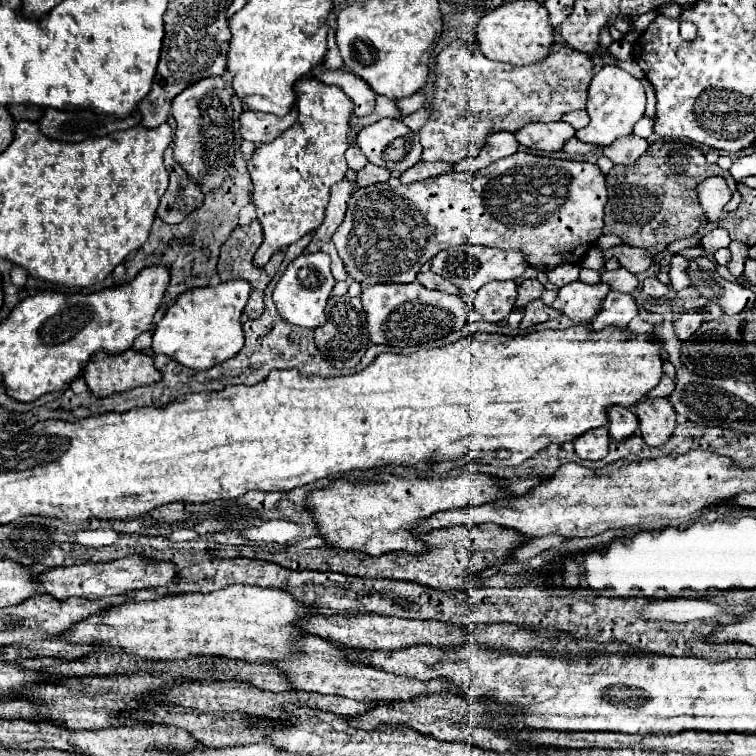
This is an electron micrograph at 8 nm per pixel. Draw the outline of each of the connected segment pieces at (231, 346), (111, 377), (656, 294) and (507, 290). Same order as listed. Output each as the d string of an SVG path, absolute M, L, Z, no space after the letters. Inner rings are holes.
M231 280L183 292L183 296L167 308L153 332L153 354L165 354L191 370L209 370L215 364L233 358L243 348L241 314L247 298L249 284L245 280Z
M127 350L117 356L99 352L91 356L83 370L83 378L97 398L105 398L137 386L157 384L161 380L161 372L155 370L151 356L135 350Z
M645 278L641 284L641 290L651 298L663 298L669 292L669 288L665 284L661 284L657 278Z
M513 280L491 282L477 292L473 310L481 314L483 320L487 322L501 322L515 308L515 300L517 300L517 284Z

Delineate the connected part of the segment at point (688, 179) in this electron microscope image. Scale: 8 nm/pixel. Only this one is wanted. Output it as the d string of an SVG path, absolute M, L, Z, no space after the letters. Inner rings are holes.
M651 142L647 152L635 164L613 166L607 174L609 200L605 204L603 234L615 234L625 244L643 248L651 256L657 256L673 240L691 238L703 224L709 222L705 210L699 206L697 186L711 176L721 176L727 180L733 196L725 210L735 210L741 202L741 196L737 192L737 182L727 170L721 170L717 164L709 164L697 146L687 146L687 142Z

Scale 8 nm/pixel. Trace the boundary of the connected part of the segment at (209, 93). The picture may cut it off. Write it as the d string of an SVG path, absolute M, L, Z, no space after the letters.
M203 78L191 84L173 100L173 116L177 120L175 132L175 160L189 174L189 178L201 186L203 194L211 194L229 178L235 158L233 136L233 108L231 88L223 78Z

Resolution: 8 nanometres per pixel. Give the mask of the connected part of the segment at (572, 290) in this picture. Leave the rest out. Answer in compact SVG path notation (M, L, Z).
M575 280L575 282L559 288L553 308L563 312L569 318L591 322L595 318L595 312L599 312L599 300L607 292L609 292L609 286L603 282L585 284L581 280Z

